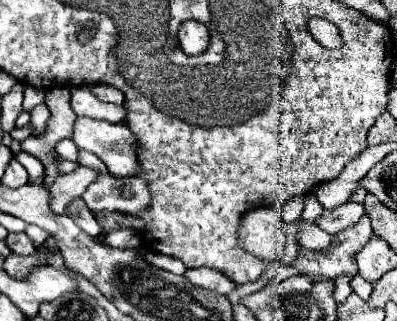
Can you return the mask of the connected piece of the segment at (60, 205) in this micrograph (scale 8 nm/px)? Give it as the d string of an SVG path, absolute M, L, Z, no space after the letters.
M79 166L75 172L59 176L49 192L51 210L55 214L65 214L67 204L75 198L81 198L83 192L87 190L87 186L97 180L97 176L99 176L99 172L93 168L87 168L87 166Z

